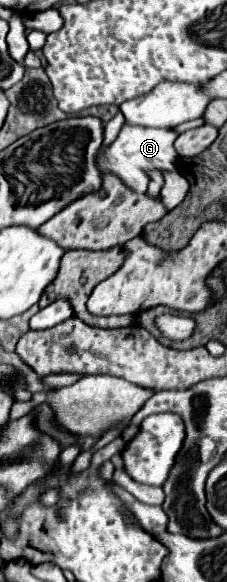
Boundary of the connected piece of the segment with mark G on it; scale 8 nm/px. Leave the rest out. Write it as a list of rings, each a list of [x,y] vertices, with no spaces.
[[[125,124],[119,132],[119,136],[115,138],[113,144],[105,146],[99,156],[97,156],[97,164],[103,172],[111,172],[115,176],[119,176],[119,180],[123,180],[123,184],[127,188],[131,188],[133,192],[145,192],[147,184],[149,184],[149,172],[151,170],[159,170],[159,172],[175,172],[177,170],[177,154],[175,154],[175,142],[177,134],[173,130],[165,130],[165,128],[141,128],[141,126],[129,126]]]

